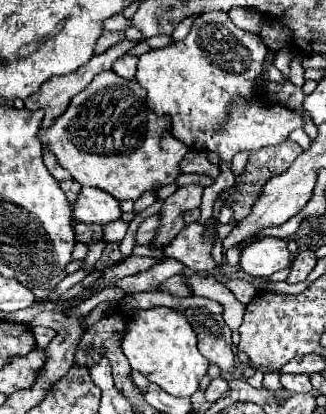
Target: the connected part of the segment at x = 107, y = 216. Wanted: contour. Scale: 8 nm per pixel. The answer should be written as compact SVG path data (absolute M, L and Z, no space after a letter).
M82 188L78 192L78 198L74 202L72 216L76 222L86 224L110 224L120 218L120 206L116 198L110 198L110 194L98 190L98 188Z

